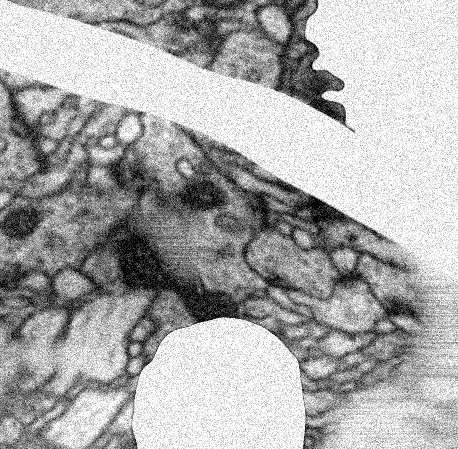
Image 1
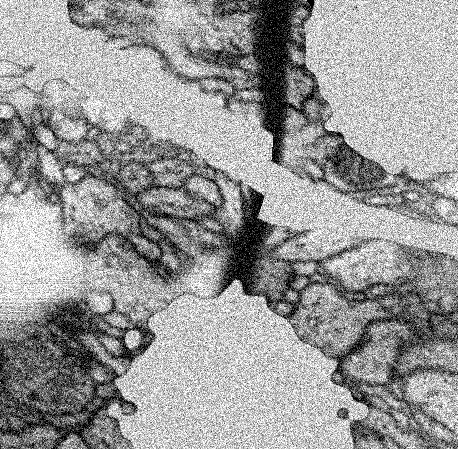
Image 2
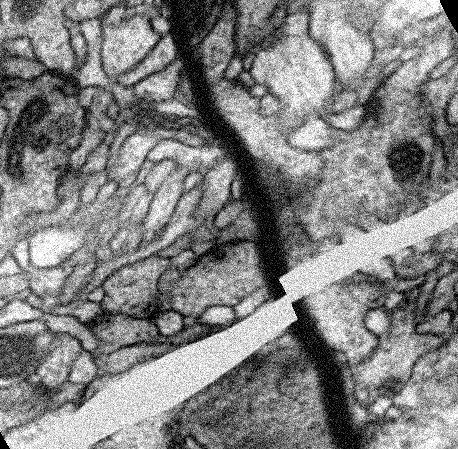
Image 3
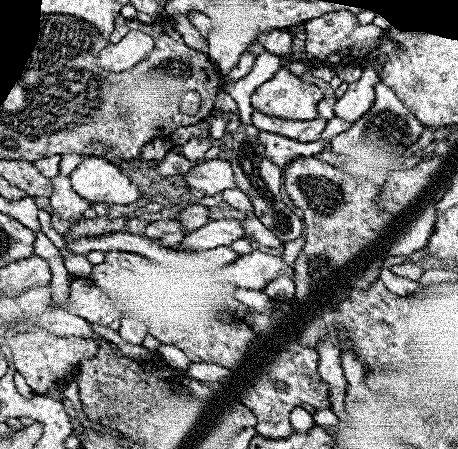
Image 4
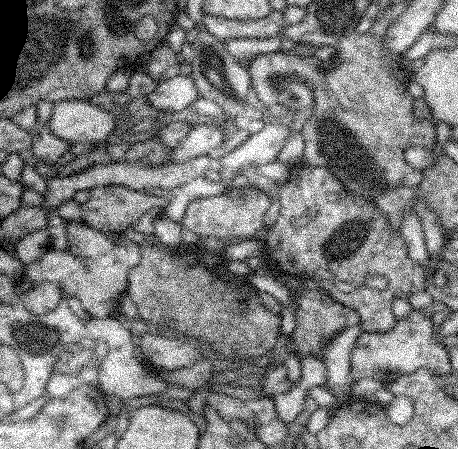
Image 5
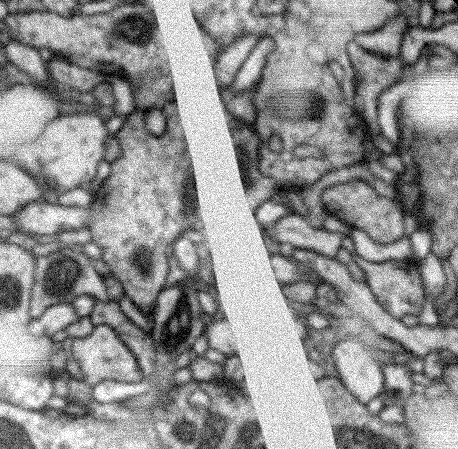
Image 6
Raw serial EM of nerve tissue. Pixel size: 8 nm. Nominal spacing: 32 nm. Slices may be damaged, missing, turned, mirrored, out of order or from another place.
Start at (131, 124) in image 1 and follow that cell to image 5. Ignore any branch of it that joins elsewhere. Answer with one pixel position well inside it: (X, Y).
(402, 308)

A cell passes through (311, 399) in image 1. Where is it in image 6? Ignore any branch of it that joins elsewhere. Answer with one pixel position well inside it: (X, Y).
(225, 335)

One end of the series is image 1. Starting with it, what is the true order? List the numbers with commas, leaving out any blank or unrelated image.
1, 2, 3, 4, 5, 6

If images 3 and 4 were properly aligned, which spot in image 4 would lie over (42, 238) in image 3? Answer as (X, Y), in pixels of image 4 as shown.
(96, 169)

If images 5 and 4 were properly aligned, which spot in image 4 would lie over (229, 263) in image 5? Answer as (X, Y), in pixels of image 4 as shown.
(192, 380)

